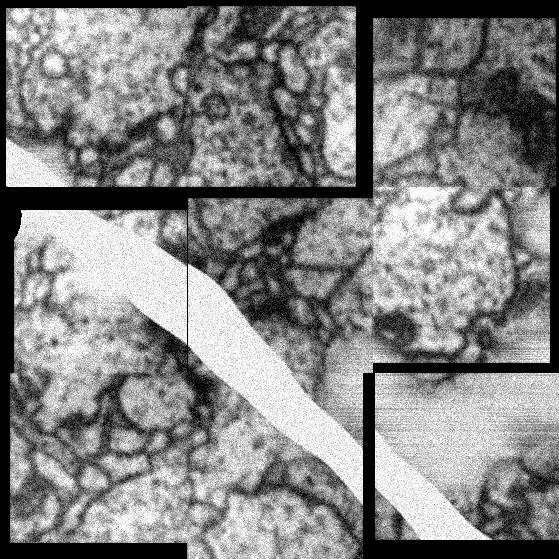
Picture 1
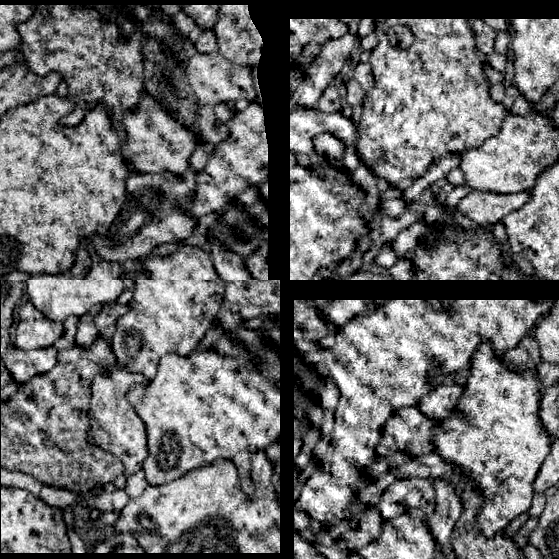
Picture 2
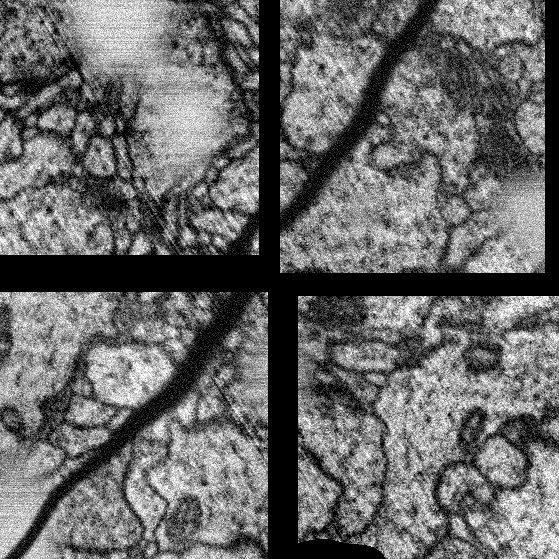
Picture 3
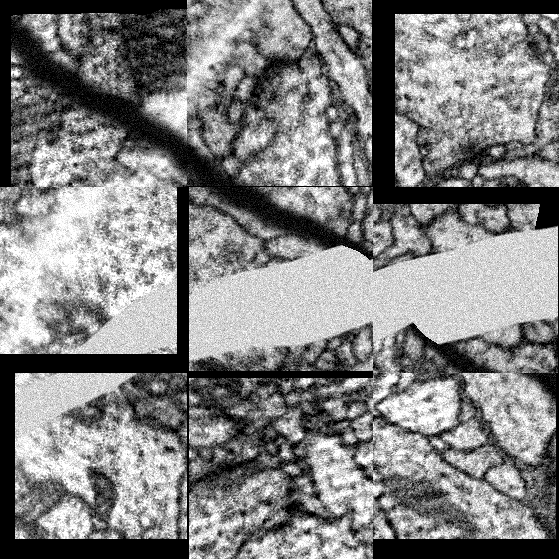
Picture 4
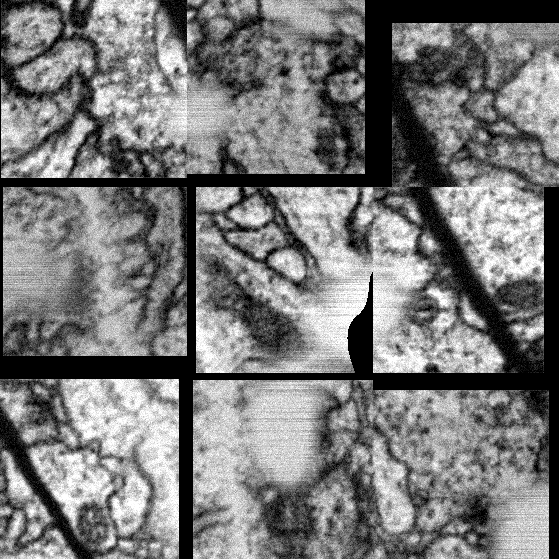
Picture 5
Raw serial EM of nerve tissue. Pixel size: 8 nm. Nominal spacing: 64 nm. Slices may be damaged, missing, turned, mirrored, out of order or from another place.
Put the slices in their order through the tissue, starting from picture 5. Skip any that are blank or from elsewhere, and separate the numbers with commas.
5, 4, 3, 1, 2

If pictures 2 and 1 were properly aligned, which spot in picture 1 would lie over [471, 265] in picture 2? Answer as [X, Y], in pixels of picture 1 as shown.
[299, 342]

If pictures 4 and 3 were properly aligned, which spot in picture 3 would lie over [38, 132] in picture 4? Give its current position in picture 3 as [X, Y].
[475, 116]

